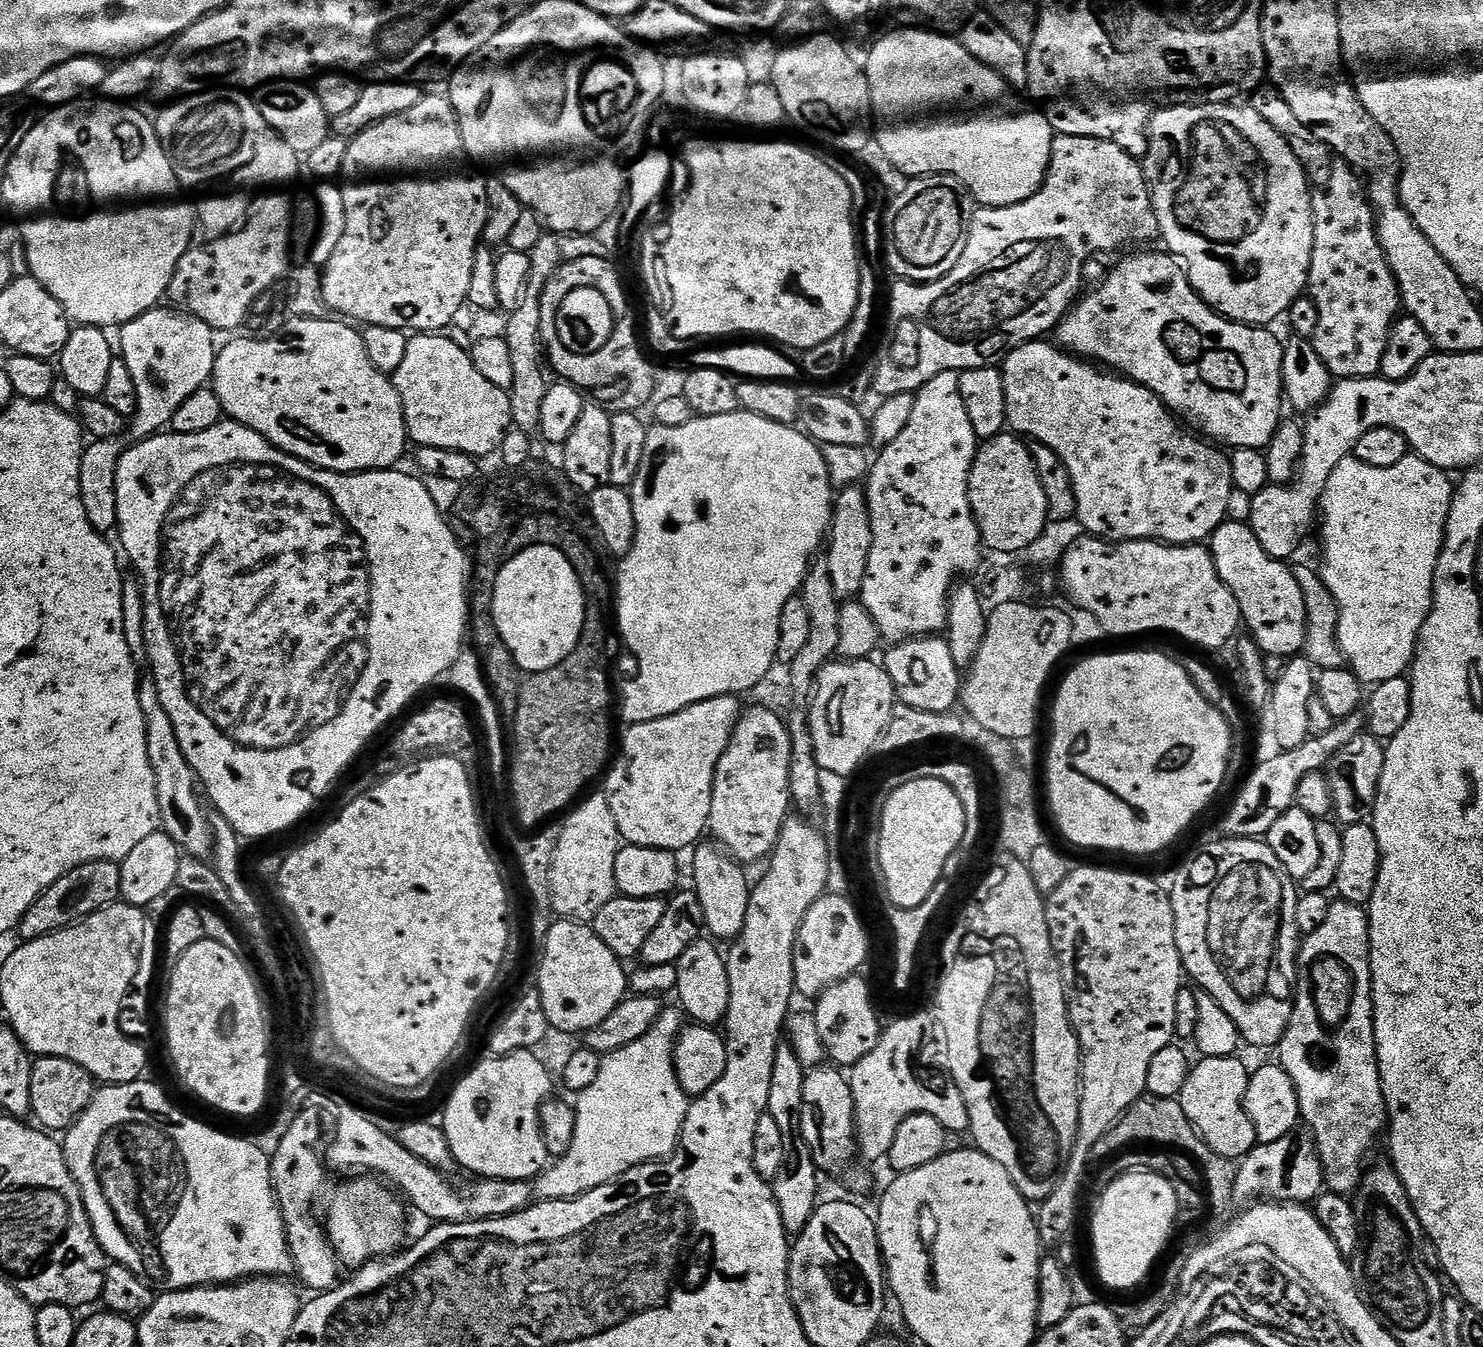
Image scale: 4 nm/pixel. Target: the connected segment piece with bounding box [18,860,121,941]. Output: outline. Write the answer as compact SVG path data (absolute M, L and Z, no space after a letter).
M115 860L86 862L58 878L58 882L51 884L30 906L30 910L26 910L26 914L20 920L19 939L37 940L61 932L71 924L85 920L90 914L109 908L120 899L120 864Z

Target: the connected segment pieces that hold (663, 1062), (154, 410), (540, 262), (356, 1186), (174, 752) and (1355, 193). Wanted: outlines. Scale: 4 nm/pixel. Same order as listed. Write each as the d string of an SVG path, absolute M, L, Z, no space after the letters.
M665 1007L654 1026L650 1026L638 1042L630 1042L630 1046L622 1046L622 1050L614 1050L601 1059L597 1080L575 1097L576 1129L570 1150L541 1172L535 1181L534 1192L540 1200L572 1200L583 1192L617 1180L634 1166L663 1160L676 1151L690 1103L674 1070L676 1040L686 1027L685 1013L676 1008Z
M157 306L140 315L118 332L120 358L134 382L136 394L136 415L131 419L130 432L138 438L146 438L166 428L179 406L211 381L216 362L216 334L209 324L196 316L164 307Z
M546 234L538 238L538 246L528 253L530 258L530 282L527 284L526 296L518 310L509 313L507 317L504 337L513 359L514 382L508 392L510 398L510 414L512 423L517 429L529 434L535 433L540 427L542 418L542 398L546 398L546 390L550 387L550 380L544 377L546 364L542 359L542 345L540 343L540 302L546 283L553 277L566 261L564 244L559 235Z
M368 1174L348 1178L336 1188L328 1204L326 1231L332 1249L345 1265L359 1269L370 1260L387 1257L405 1247L403 1199L387 1183Z
M150 670L143 671L139 682L139 706L146 722L146 744L150 766L154 772L155 794L158 798L161 827L188 856L209 859L213 855L214 839L211 836L209 819L198 800L198 781L195 772L182 754L173 723L162 706L157 680Z
M1336 162L1332 165L1332 177L1327 188L1323 189L1312 201L1312 221L1314 222L1314 250L1312 251L1312 265L1308 275L1308 288L1310 289L1310 298L1318 306L1318 334L1314 341L1318 354L1322 362L1326 362L1328 371L1333 377L1346 380L1367 380L1375 377L1382 366L1382 354L1386 354L1386 344L1388 335L1392 333L1392 325L1396 323L1402 312L1400 302L1400 287L1396 284L1394 274L1386 262L1386 254L1380 245L1380 239L1376 233L1376 213L1372 203L1368 200L1368 193L1361 177L1353 169L1349 168L1343 162Z

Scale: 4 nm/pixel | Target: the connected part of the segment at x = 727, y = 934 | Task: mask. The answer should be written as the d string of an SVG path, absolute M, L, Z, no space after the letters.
M697 843L691 853L693 854L692 880L696 883L694 891L698 902L702 902L707 935L717 941L732 942L742 934L742 926L746 926L746 910L750 906L750 894L752 893L750 879L748 880L747 874L744 873L747 871L740 861L733 860L723 847L715 843L712 843L713 845L704 843Z

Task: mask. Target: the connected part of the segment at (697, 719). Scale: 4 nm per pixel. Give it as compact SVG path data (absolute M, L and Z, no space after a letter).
M736 696L710 698L691 704L689 708L678 710L666 718L634 724L627 729L629 732L624 736L620 761L611 765L607 773L608 781L603 788L614 814L614 822L627 843L676 852L680 848L691 849L703 837L700 835L706 832L710 818L710 798L716 767L728 749L732 731L740 720L742 705L738 701Z

